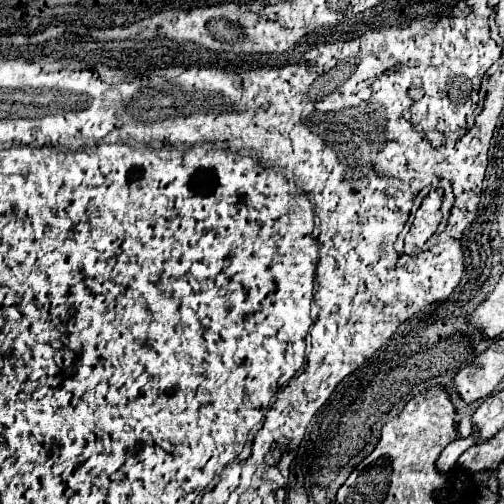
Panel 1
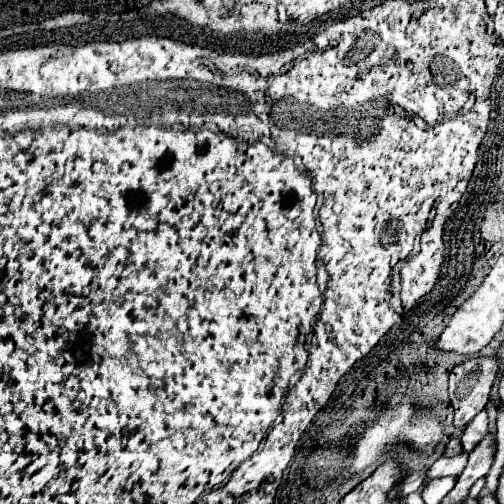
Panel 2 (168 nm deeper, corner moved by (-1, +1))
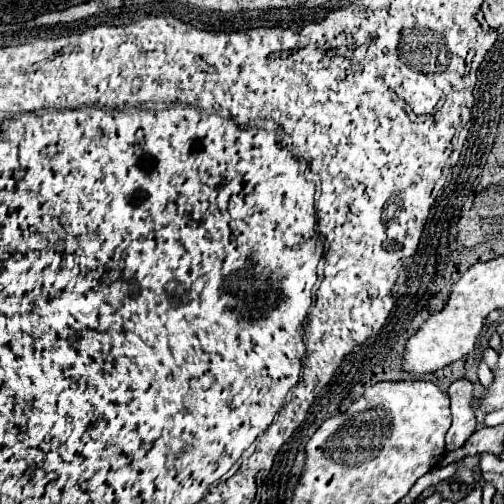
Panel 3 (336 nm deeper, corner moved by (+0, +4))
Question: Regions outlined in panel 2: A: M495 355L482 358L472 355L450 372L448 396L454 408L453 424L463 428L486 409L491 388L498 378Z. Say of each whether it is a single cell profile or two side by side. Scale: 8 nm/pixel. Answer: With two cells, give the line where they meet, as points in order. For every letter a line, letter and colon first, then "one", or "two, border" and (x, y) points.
A: one

